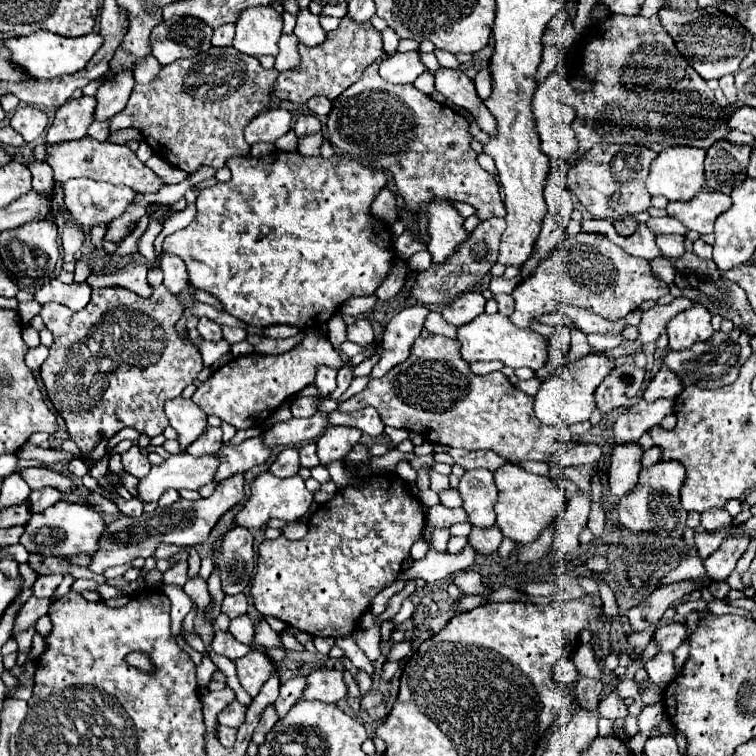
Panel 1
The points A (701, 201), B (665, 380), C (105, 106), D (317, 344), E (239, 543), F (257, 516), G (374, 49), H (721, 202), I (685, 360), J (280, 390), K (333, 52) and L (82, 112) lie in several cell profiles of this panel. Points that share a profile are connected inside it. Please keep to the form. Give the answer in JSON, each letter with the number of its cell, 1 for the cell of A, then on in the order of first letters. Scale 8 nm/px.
{"A":1,"B":2,"C":3,"D":4,"E":5,"F":6,"G":7,"H":1,"I":8,"J":4,"K":7,"L":9}

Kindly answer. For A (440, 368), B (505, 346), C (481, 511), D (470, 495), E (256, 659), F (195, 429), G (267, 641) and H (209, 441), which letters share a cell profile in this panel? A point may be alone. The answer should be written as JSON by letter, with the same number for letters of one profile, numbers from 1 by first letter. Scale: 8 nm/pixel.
{"A":1,"B":2,"C":3,"D":3,"E":4,"F":5,"G":6,"H":7}

